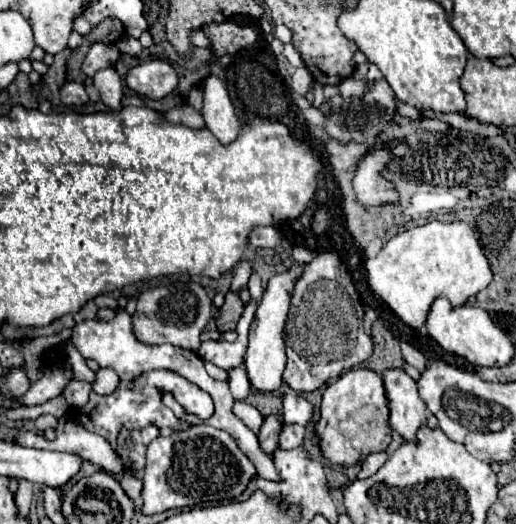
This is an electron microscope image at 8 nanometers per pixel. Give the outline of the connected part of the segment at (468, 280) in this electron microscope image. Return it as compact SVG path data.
M432 220L424 226L416 226L392 236L374 258L366 260L366 276L370 288L412 328L424 326L426 314L436 296L446 296L452 302L452 306L460 306L470 296L476 296L492 282L490 262L474 230L466 222L438 222L438 220Z

